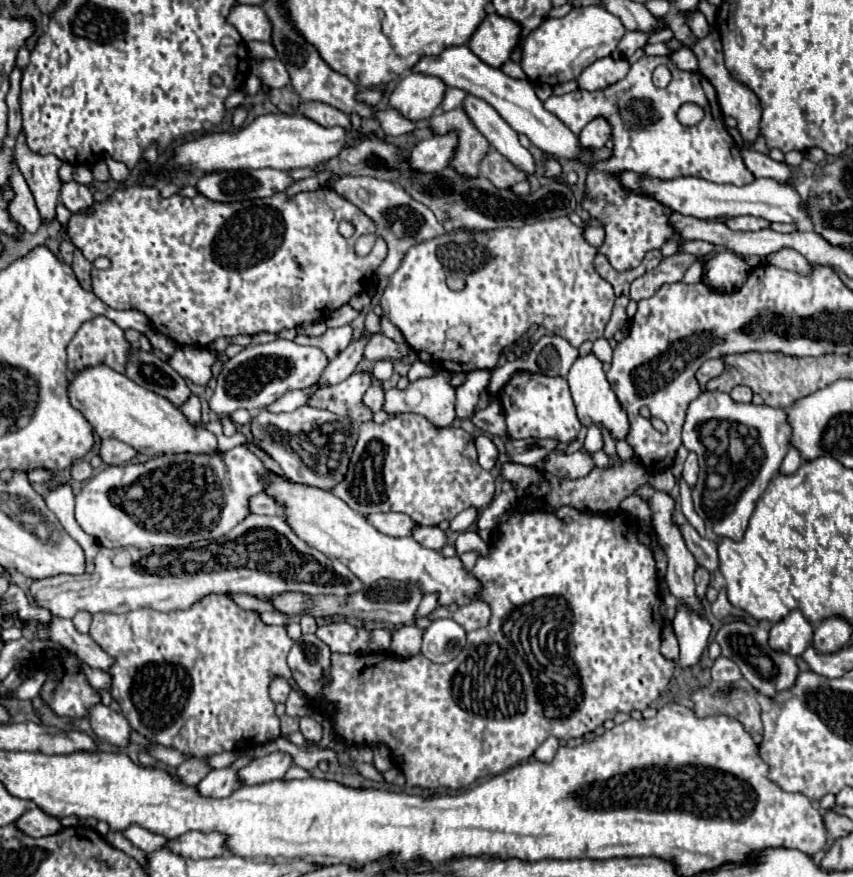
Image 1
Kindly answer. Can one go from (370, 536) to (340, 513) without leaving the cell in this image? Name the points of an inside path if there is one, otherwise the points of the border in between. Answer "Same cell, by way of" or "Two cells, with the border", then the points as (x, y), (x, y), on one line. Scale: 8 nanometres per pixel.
Same cell, by way of (363, 528)

